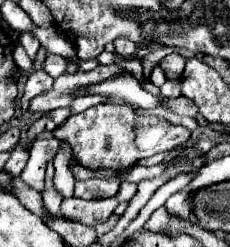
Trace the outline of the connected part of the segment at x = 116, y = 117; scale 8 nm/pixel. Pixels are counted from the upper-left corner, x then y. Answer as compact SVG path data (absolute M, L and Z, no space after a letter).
M97 105L83 113L71 115L53 131L55 139L69 143L73 149L73 157L85 169L111 169L123 171L133 167L137 161L153 157L157 153L169 151L191 137L191 131L181 125L171 125L167 119L137 115L129 105Z

